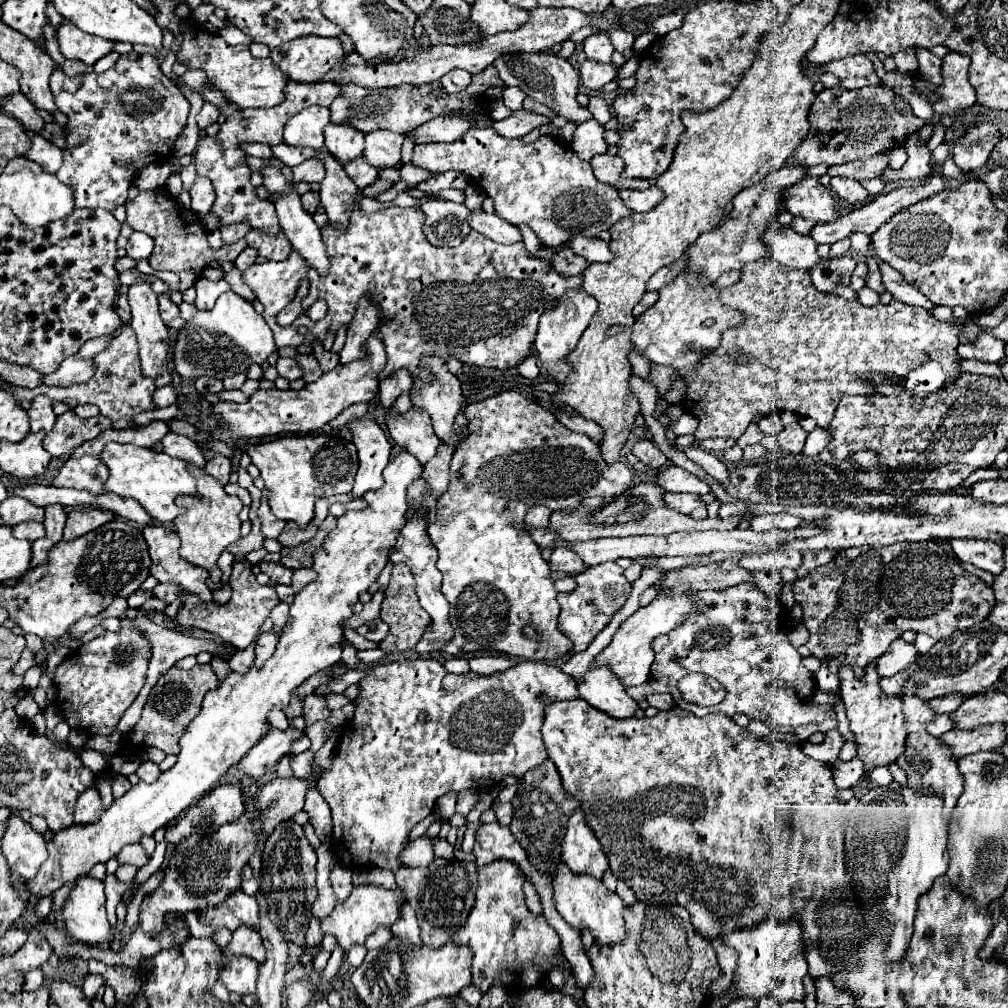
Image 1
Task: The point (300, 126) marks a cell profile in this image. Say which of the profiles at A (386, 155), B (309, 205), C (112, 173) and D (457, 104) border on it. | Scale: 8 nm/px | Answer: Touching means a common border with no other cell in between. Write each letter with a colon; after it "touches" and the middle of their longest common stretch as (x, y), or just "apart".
A: apart
B: apart
C: apart
D: touches (329, 115)

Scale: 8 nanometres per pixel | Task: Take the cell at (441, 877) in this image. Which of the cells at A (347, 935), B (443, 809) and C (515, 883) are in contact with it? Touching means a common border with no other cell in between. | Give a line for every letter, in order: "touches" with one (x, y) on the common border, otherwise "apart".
A: touches (403, 892)
B: apart
C: touches (472, 905)

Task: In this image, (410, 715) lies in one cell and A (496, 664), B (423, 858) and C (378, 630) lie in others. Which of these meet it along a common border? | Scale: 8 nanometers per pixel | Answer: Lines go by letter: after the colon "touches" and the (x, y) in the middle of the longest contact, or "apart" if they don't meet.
A: touches (494, 672)
B: touches (400, 853)
C: apart

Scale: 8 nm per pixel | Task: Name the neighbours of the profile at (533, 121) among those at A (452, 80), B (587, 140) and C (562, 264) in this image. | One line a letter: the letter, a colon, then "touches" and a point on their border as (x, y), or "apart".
A: apart
B: apart
C: apart

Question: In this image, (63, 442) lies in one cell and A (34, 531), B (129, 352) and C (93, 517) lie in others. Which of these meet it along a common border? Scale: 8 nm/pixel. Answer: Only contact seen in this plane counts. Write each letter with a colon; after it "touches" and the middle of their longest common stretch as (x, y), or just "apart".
A: apart
B: touches (107, 417)
C: apart

